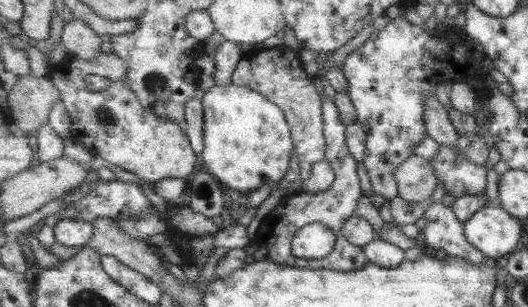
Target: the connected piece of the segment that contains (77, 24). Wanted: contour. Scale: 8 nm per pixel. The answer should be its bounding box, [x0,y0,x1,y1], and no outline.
[62,19,103,60]

